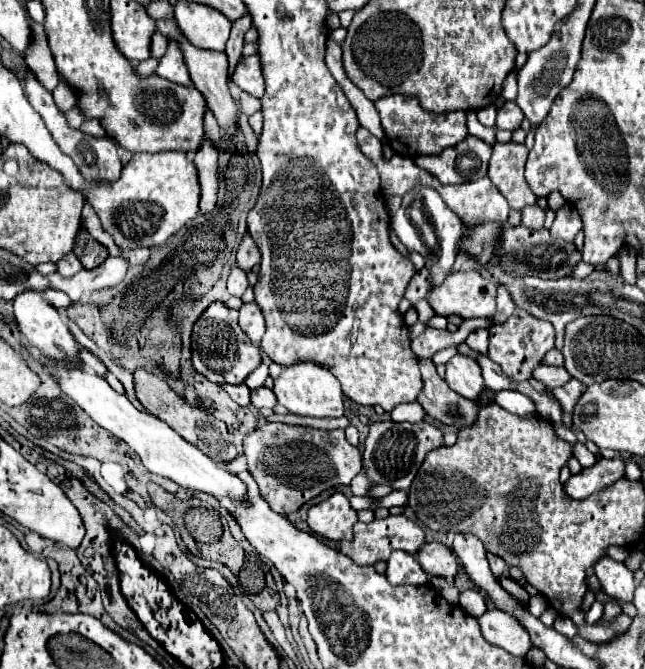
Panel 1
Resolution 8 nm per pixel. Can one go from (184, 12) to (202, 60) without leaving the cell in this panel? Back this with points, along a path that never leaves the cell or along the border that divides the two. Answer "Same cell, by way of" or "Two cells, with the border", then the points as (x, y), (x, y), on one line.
Two cells, with the border (174, 18), (177, 22), (177, 25), (179, 26), (179, 29), (181, 30), (181, 33), (195, 47), (200, 47), (204, 50), (224, 52)

